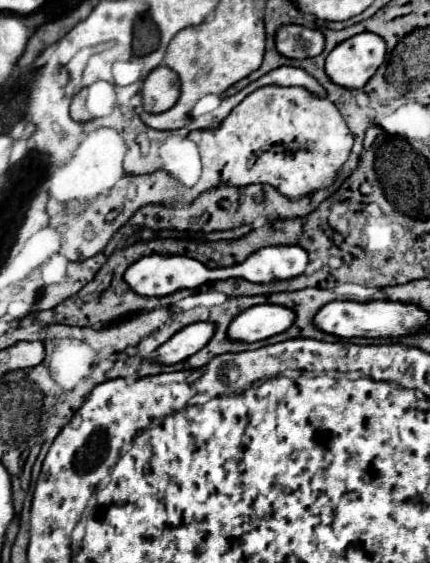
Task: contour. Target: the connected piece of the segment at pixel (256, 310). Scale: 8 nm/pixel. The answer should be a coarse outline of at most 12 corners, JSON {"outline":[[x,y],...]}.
{"outline":[[255,305],[229,325],[233,341],[263,341],[283,333],[295,311]]}

